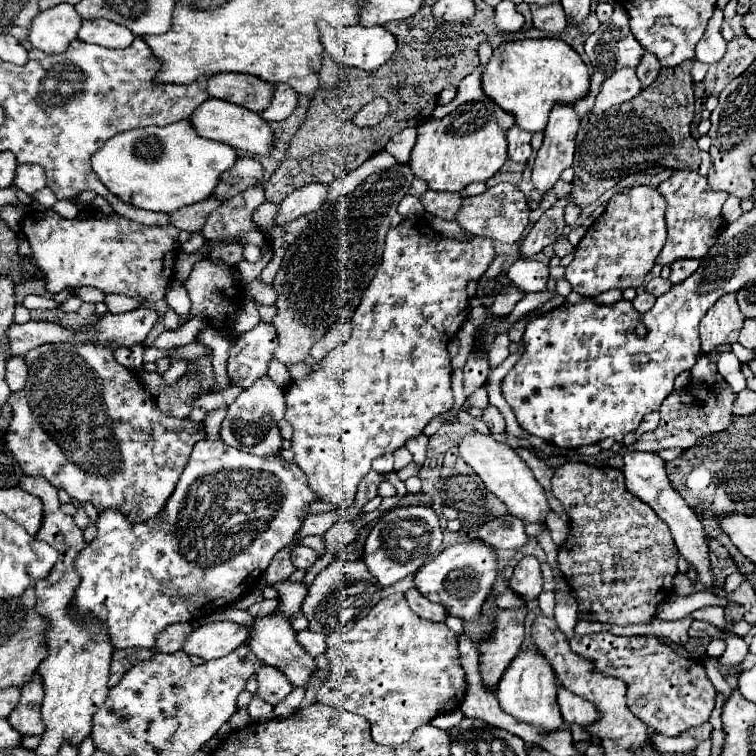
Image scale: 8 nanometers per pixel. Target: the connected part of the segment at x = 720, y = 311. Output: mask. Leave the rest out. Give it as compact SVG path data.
M735 294L721 296L713 308L703 316L699 330L701 330L701 350L711 352L721 344L737 342L739 330L743 328L745 316L739 310Z

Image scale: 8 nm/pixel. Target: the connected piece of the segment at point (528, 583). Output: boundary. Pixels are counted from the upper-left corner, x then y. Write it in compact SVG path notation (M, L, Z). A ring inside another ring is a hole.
M523 556L519 564L515 566L515 572L509 580L509 586L521 594L525 600L533 600L543 590L543 576L541 576L541 564L535 556Z

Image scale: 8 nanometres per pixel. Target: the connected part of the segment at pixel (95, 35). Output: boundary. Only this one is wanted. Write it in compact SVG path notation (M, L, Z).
M83 20L79 38L105 48L127 48L135 36L125 26L113 24L109 20Z

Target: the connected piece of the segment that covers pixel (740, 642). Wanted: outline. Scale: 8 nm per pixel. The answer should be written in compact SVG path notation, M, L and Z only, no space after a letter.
M721 630L721 634L723 634L723 640L725 640L725 652L723 652L723 656L719 658L719 664L725 666L725 668L735 668L735 666L739 666L739 664L745 660L745 656L749 654L747 644L745 644L745 640L743 640L741 636L737 636L737 634L733 634L733 632Z

